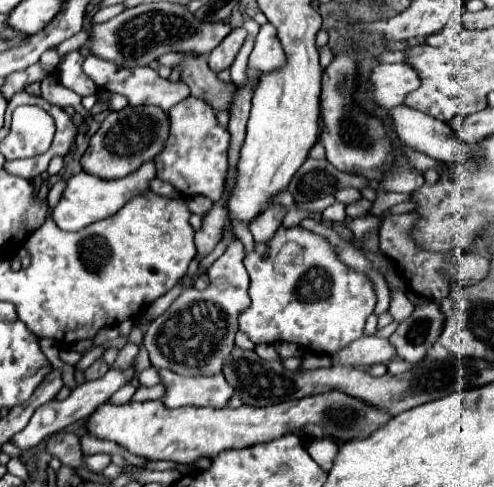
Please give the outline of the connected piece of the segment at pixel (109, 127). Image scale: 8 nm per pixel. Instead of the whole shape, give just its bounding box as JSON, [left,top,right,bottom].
[81,106,169,178]

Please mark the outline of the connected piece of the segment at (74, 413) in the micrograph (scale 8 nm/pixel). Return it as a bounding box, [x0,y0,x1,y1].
[11,364,137,450]

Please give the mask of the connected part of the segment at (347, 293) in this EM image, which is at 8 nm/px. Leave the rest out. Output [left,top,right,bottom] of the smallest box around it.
[239,226,377,354]

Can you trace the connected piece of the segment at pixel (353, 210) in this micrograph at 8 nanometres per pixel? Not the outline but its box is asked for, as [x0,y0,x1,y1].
[347,198,371,218]

